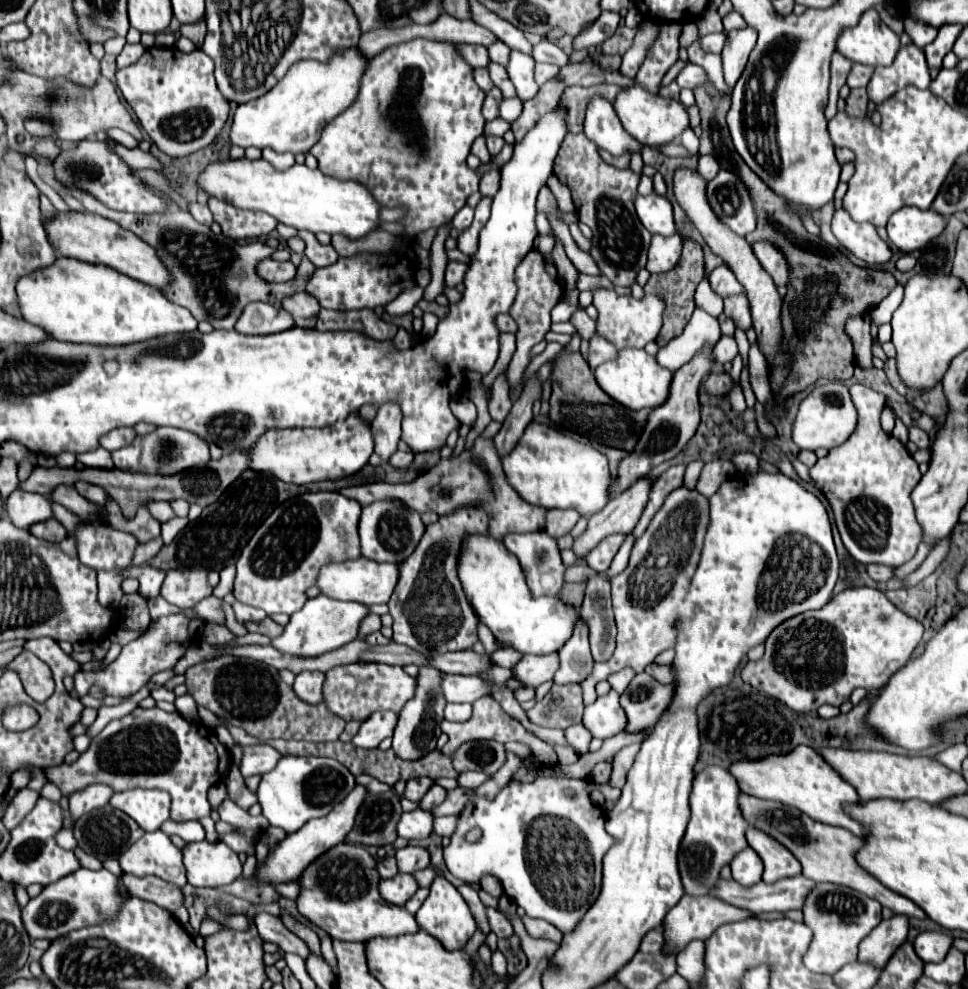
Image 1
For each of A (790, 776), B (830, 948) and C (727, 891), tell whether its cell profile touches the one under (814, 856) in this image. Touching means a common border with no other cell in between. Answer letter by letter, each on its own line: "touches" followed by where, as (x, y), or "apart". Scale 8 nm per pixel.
A: touches (803, 813)
B: touches (853, 889)
C: touches (808, 878)

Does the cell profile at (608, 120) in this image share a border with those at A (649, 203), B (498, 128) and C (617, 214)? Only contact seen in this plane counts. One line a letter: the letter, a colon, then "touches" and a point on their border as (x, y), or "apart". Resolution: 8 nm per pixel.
A: apart
B: apart
C: touches (591, 140)

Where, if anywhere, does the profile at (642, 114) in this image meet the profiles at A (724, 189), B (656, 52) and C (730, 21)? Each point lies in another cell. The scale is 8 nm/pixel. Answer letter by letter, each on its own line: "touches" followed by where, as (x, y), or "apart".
A: apart
B: touches (647, 89)
C: apart

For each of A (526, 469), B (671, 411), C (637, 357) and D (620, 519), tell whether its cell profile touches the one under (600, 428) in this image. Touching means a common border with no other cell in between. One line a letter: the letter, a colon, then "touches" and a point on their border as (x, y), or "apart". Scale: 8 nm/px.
A: touches (556, 427)
B: touches (640, 433)
C: touches (614, 399)
D: apart

